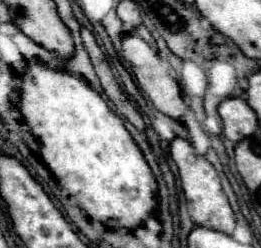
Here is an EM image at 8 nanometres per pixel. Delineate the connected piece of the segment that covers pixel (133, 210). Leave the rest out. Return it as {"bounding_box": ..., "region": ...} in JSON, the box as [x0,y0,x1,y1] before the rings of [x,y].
{"bounding_box":[17,61,157,231],"region":[[[41,61],[25,65],[19,73],[17,107],[41,145],[43,163],[51,169],[70,203],[112,229],[131,231],[153,213],[157,181],[141,149],[123,121],[83,79],[51,69]]]}

